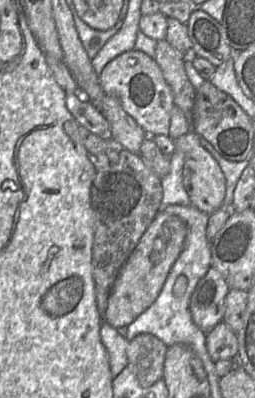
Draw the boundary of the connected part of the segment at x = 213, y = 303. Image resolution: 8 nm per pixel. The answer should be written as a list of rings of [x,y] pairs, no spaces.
[[[212,266],[196,285],[190,297],[189,310],[193,322],[205,333],[223,321],[229,290],[222,274]]]

